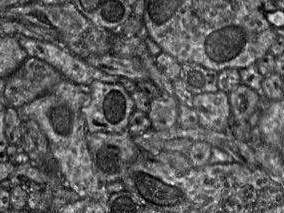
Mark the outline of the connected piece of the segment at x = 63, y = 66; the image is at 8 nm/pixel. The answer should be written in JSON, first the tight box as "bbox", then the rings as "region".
{"bbox":[16,36,120,87],"region":[[[16,36],[20,46],[29,57],[40,59],[58,70],[65,79],[80,86],[88,87],[93,81],[118,83],[120,77],[107,74],[87,64],[83,59],[72,54],[58,40],[49,42],[25,36]]]}

